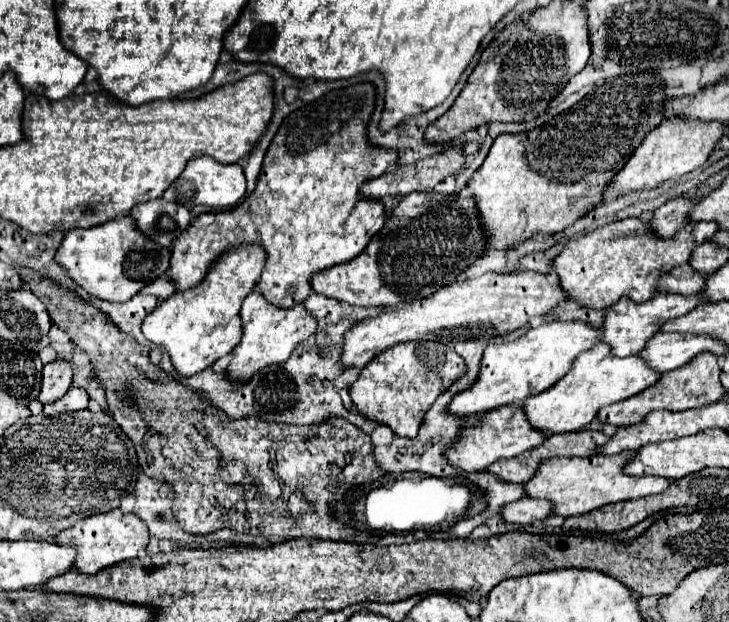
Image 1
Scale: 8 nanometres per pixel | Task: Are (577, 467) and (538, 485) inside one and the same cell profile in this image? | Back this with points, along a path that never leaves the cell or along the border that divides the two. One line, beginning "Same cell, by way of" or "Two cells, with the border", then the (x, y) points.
Same cell, by way of (557, 478)

